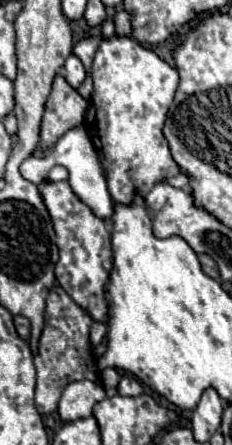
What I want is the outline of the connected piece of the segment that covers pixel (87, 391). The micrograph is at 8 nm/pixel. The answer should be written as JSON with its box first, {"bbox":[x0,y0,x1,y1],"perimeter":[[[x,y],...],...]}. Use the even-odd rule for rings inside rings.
{"bbox":[59,380,105,422],"perimeter":[[[91,380],[71,382],[59,400],[59,416],[63,422],[79,420],[91,414],[91,408],[105,398],[105,390],[101,384]]]}

